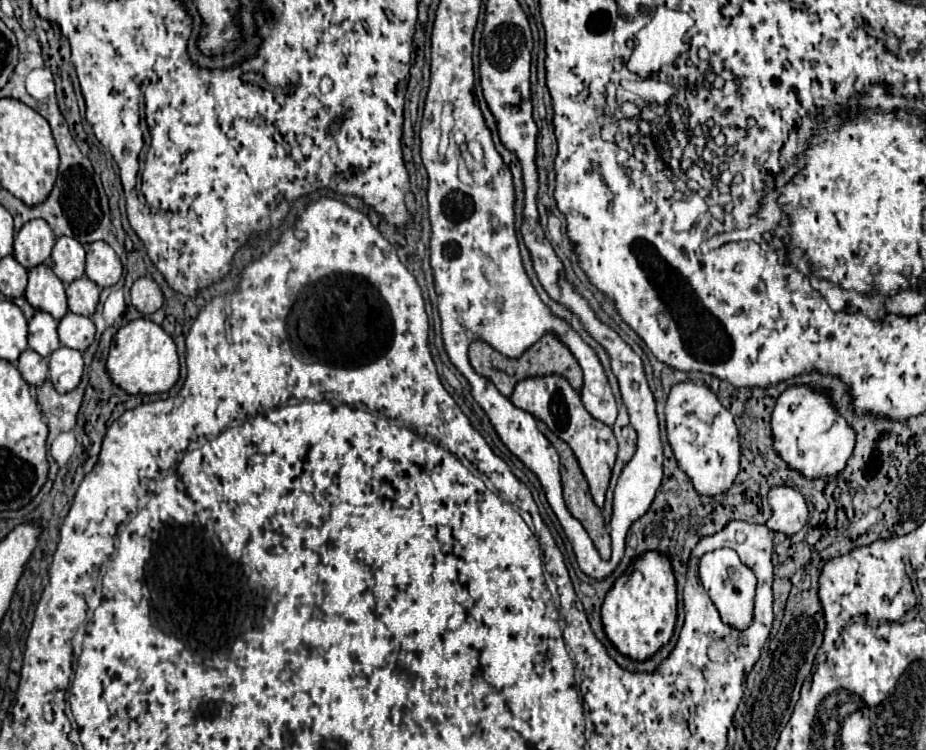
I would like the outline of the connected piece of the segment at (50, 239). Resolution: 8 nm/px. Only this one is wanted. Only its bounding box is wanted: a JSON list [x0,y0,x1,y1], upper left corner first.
[14,219,54,271]

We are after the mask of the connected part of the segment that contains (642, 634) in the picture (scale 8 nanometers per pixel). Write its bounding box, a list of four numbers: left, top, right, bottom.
[602,551,676,661]

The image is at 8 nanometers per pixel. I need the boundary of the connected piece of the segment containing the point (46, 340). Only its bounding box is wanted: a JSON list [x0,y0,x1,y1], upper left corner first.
[28,311,60,357]

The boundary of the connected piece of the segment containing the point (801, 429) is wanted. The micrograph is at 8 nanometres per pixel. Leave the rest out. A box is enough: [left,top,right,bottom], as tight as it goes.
[772,387,854,479]

